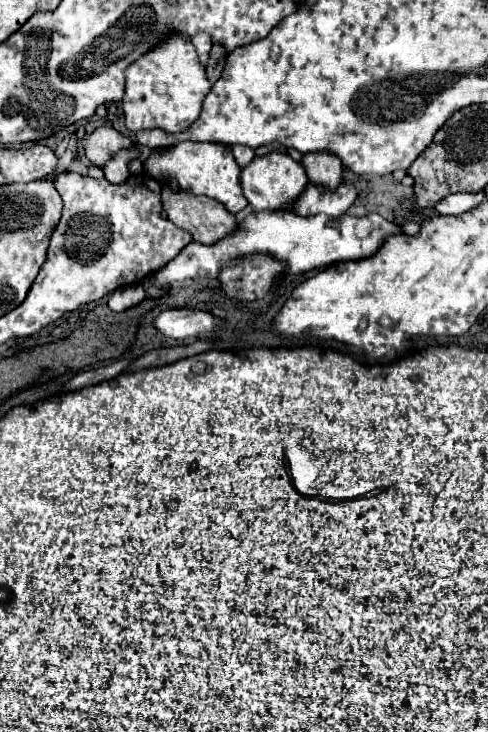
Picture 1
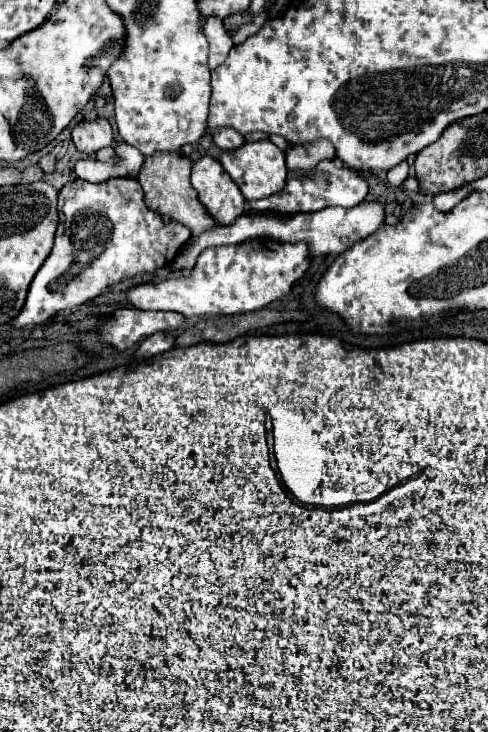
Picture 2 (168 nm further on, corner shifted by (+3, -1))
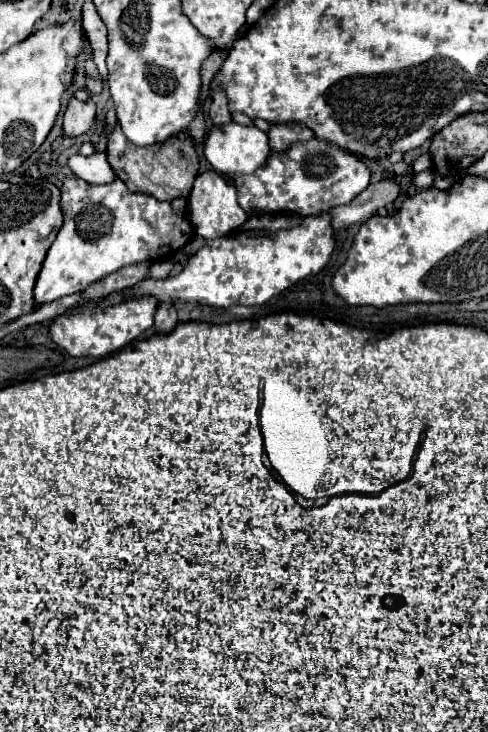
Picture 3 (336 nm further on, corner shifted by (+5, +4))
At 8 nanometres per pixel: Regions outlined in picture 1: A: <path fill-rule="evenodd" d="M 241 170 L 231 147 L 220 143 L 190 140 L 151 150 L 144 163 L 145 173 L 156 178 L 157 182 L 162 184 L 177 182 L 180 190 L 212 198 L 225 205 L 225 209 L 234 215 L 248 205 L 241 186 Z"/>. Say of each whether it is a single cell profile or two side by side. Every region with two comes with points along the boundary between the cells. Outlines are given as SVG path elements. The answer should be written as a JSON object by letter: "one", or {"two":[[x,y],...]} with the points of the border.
{"A":"one"}

